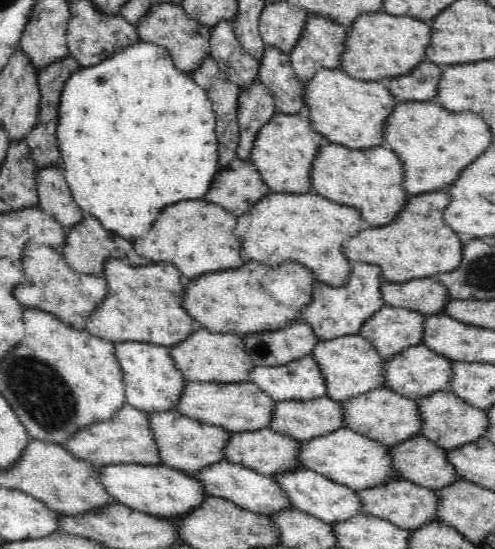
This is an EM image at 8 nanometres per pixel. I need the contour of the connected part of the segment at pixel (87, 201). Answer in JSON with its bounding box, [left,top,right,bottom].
[56,40,220,240]

